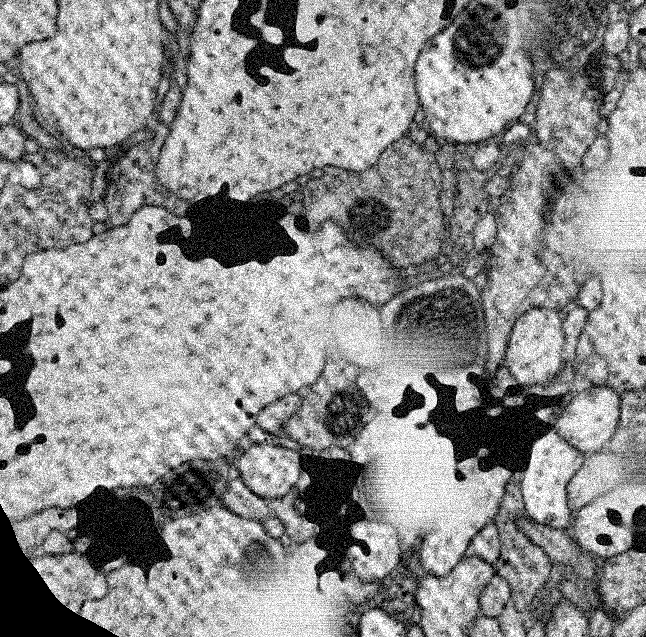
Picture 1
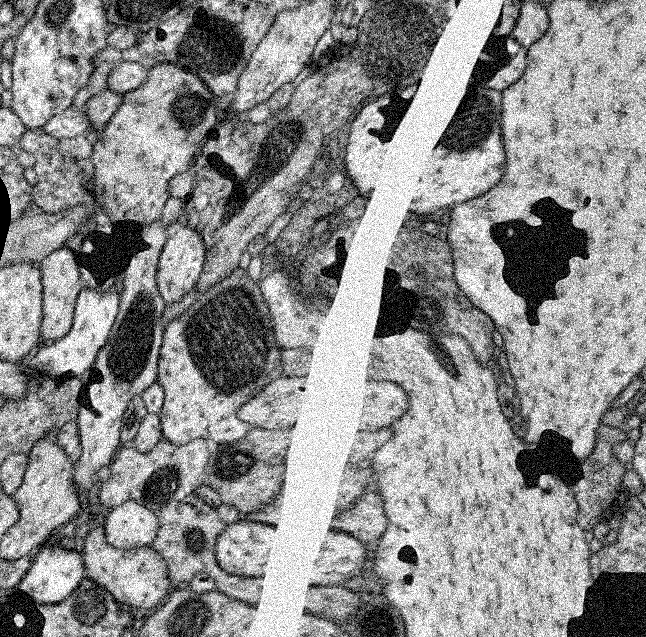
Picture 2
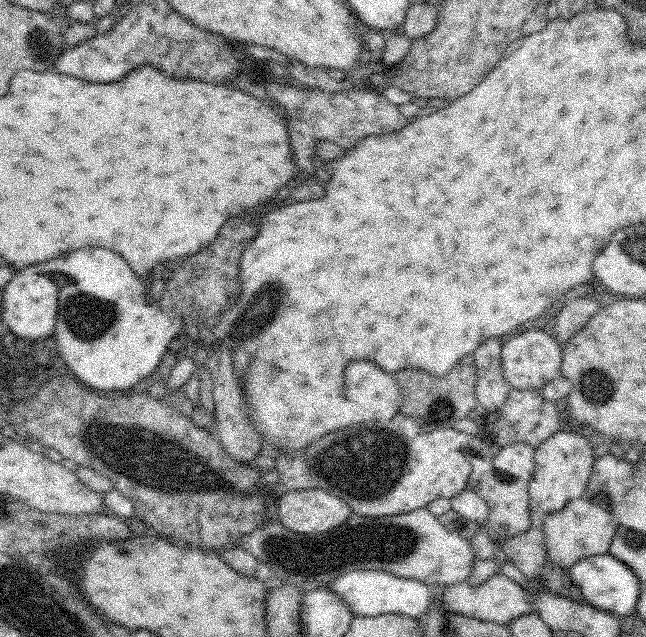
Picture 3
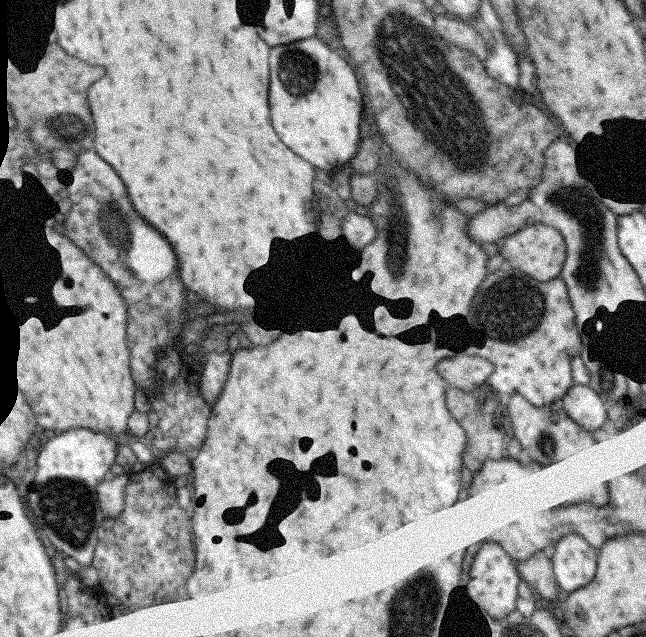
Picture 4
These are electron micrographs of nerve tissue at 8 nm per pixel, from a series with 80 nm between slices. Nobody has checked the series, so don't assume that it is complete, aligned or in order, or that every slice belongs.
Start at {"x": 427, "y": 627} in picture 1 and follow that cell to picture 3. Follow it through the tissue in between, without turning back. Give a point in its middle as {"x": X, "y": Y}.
{"x": 499, "y": 600}

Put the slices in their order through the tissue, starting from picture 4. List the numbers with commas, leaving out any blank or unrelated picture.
4, 3, 2, 1

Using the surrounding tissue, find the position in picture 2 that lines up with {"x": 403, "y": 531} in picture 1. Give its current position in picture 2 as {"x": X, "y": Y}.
{"x": 120, "y": 496}

